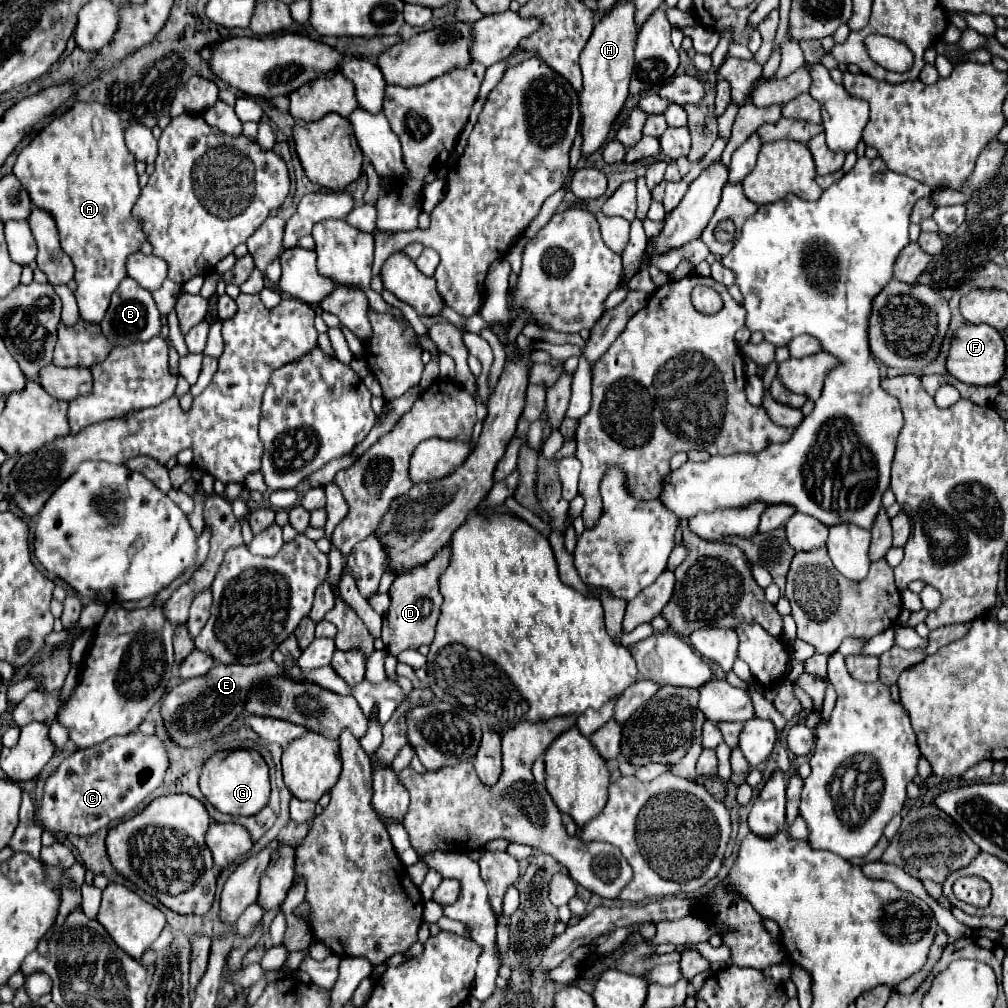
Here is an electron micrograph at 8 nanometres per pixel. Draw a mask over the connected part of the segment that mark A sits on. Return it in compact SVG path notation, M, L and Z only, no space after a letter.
M76 102L70 110L46 124L36 138L20 150L14 164L14 176L28 190L32 204L48 210L58 224L62 250L76 266L74 278L78 282L76 300L80 316L88 322L100 322L108 310L112 292L126 278L128 254L138 252L138 246L146 242L140 224L132 218L132 206L140 196L140 186L134 158L124 146L124 126L120 116L100 102Z

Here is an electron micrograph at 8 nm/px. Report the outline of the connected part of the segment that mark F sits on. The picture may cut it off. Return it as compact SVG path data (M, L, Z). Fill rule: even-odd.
M962 326L954 340L952 348L946 360L948 374L952 374L956 380L972 386L994 386L1000 382L1006 370L1006 344L998 330L992 330L990 326Z

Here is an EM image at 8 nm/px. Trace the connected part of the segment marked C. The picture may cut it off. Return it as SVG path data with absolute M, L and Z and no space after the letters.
M132 732L108 738L90 748L76 750L44 782L44 796L34 812L34 824L62 834L94 834L114 820L122 820L152 790L156 790L168 770L168 756L156 736Z

